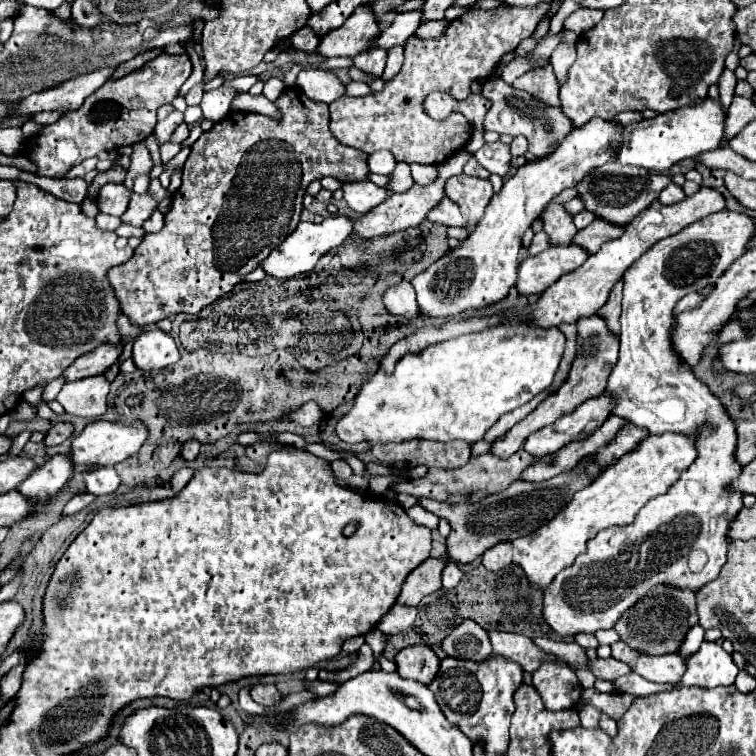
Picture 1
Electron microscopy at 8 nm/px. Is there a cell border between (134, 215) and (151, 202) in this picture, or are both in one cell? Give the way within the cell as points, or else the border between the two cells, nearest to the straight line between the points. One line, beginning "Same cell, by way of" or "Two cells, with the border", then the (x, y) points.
Same cell, by way of (145, 213)

